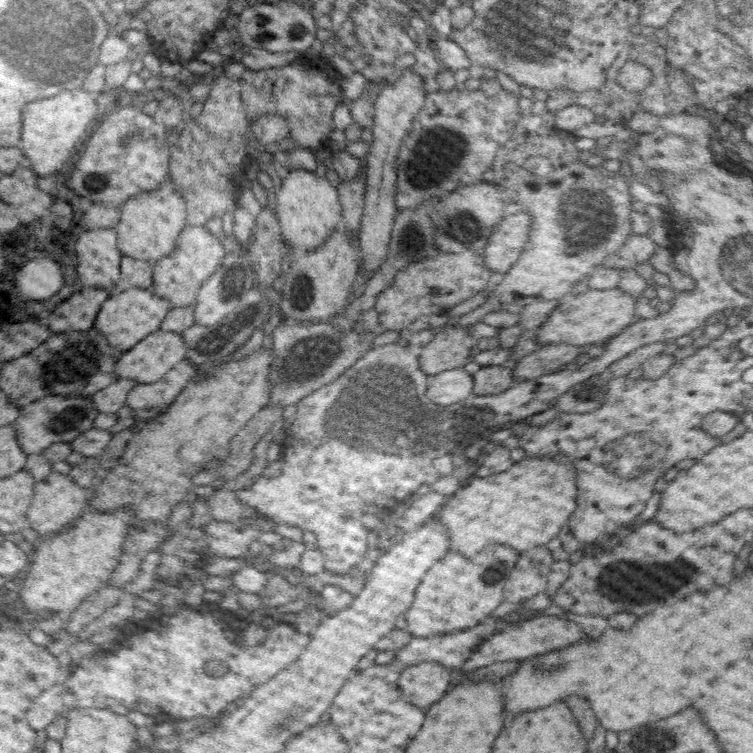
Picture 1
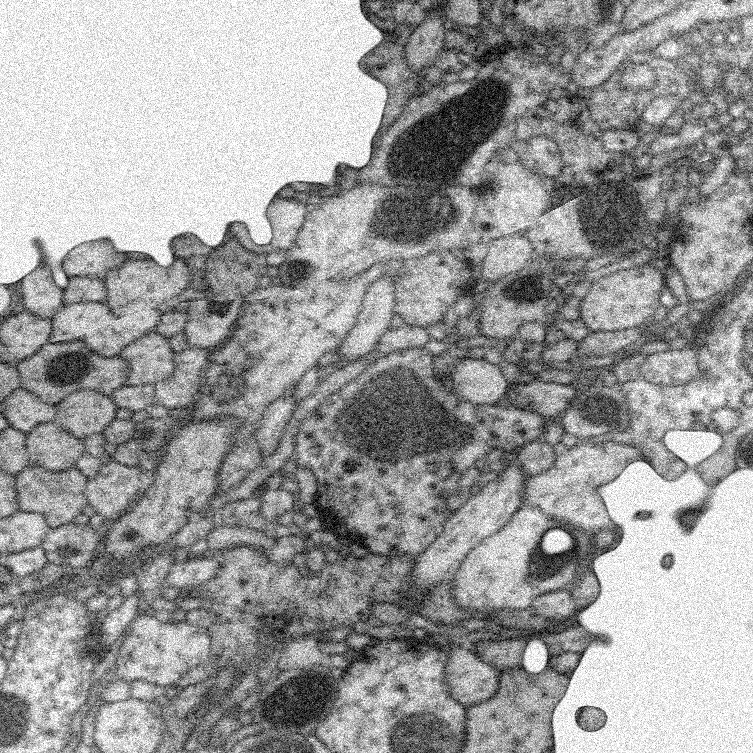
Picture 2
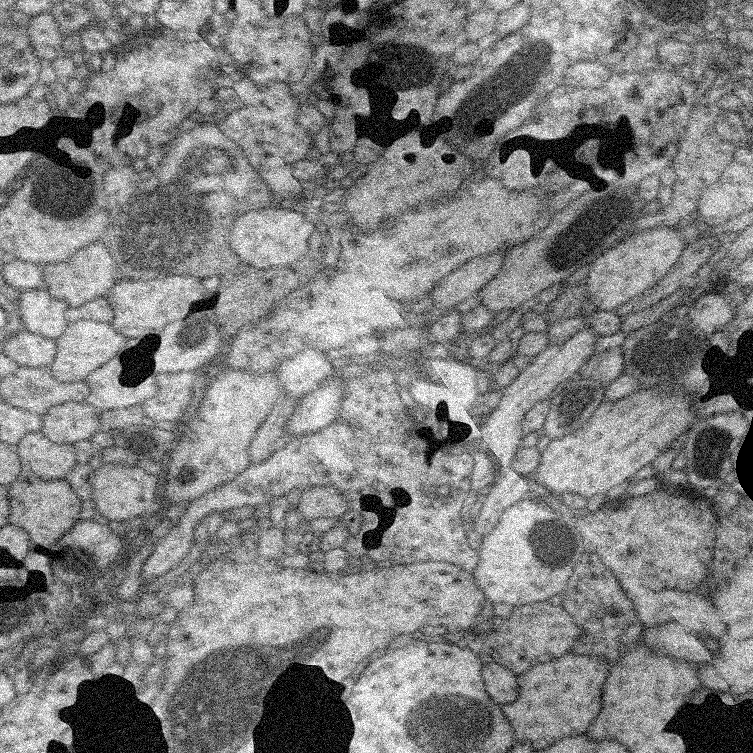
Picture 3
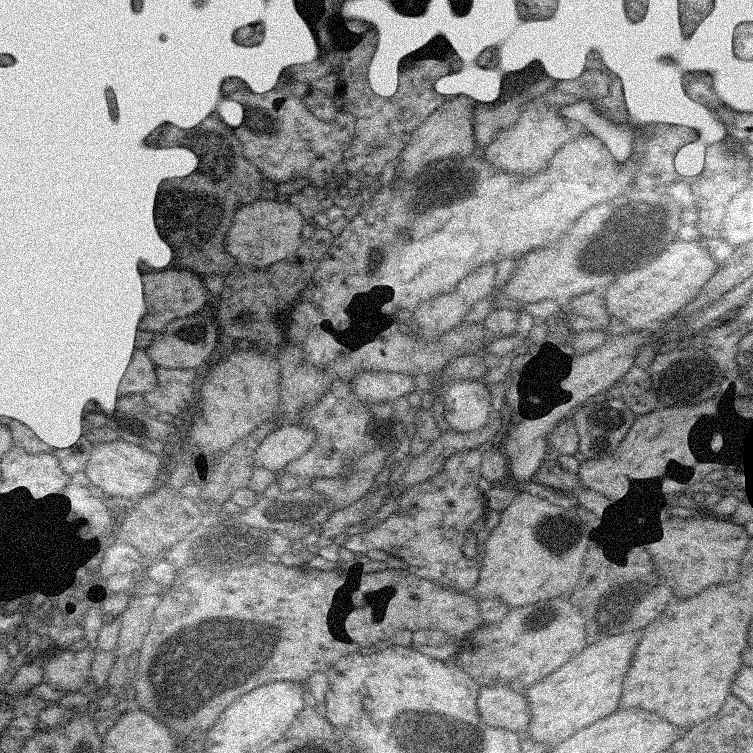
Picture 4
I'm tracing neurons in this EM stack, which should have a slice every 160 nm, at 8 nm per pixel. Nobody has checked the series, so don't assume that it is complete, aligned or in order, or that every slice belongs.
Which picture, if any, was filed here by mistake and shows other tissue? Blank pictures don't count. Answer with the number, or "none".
none

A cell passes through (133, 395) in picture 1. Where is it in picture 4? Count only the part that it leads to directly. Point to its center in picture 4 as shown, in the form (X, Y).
(175, 392)

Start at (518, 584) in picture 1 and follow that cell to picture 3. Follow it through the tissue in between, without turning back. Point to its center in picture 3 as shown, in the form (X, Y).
(540, 631)

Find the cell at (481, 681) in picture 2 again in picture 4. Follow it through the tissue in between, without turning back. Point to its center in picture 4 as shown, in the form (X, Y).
(505, 709)

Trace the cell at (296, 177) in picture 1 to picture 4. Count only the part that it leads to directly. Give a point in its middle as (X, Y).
(268, 231)

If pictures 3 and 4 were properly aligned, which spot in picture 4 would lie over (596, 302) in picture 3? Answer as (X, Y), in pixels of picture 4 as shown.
(606, 321)

